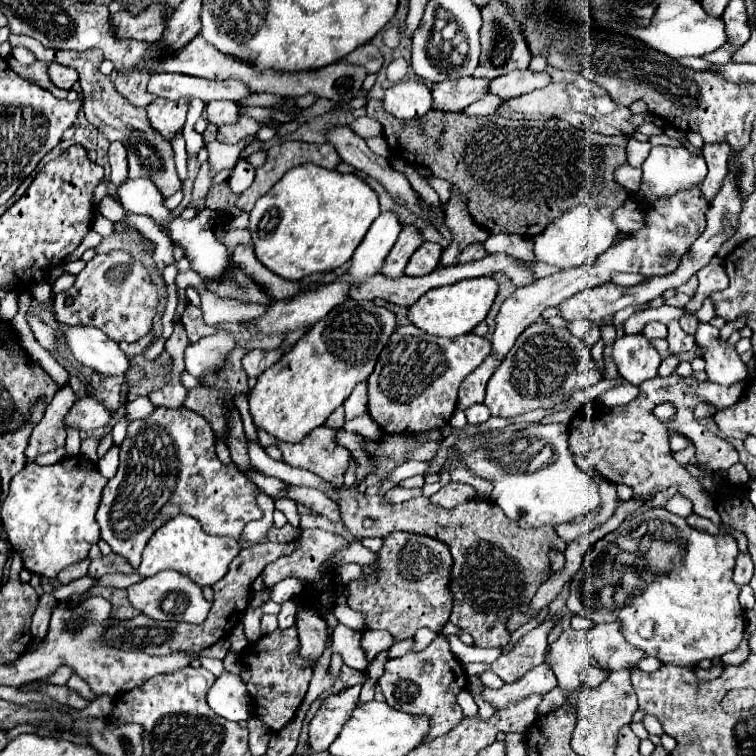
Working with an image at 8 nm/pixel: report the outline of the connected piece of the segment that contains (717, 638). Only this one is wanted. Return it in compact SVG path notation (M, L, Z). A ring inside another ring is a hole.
M649 508L645 512L637 512L631 518L623 520L623 524L615 532L607 534L605 538L601 538L597 544L591 546L591 550L583 558L579 572L573 578L567 608L573 614L579 614L579 616L593 620L595 624L619 620L619 624L623 626L623 636L633 646L647 652L647 656L655 656L665 664L697 666L697 662L701 662L703 658L711 660L715 656L723 656L725 652L733 652L735 648L739 648L739 644L743 640L745 612L739 606L739 586L731 580L737 556L739 556L739 548L737 548L737 540L733 536L701 532L701 530L691 528L685 518L673 516L665 508ZM671 524L677 528L673 538L671 538ZM621 536L635 538L635 540L643 538L643 536L653 536L655 540L663 540L663 542L671 540L671 550L673 552L679 550L679 560L677 562L673 560L671 570L663 576L655 574L653 570L645 568L645 566L639 566L641 570L647 570L647 572L641 572L635 562L627 560L627 558L635 558L635 554L623 550L617 544L617 540ZM615 568L625 568L625 590L611 586L611 584L621 582Z

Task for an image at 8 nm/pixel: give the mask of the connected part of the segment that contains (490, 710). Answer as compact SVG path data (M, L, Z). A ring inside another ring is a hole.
M479 692L472 693L472 695L475 700L475 703L479 708L479 714L478 714L479 717L482 718L483 720L489 719L495 712L493 706L488 702L486 702L485 700L483 700L484 698L481 696L481 694L479 694Z

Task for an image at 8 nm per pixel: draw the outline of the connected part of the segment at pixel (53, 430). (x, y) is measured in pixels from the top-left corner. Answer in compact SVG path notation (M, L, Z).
M63 386L57 390L53 400L49 402L43 420L33 428L33 434L29 438L29 446L25 450L25 456L29 462L33 462L37 456L55 452L57 448L65 446L65 430L63 430L63 418L71 404L77 400L71 386Z

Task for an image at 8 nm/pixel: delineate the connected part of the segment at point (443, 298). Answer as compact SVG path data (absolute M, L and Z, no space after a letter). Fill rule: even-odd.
M493 276L467 278L467 280L455 282L451 286L441 286L441 288L429 290L423 298L419 298L419 302L415 306L409 308L409 320L417 328L421 328L429 334L435 334L435 336L443 336L443 338L455 338L455 336L467 334L479 322L485 320L485 316L489 314L489 310L493 306L497 290L499 290L499 284Z

